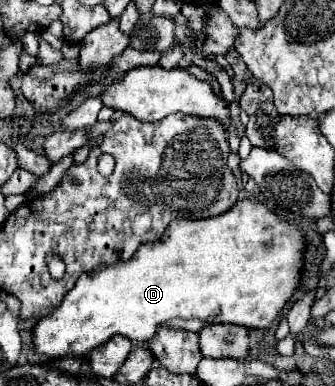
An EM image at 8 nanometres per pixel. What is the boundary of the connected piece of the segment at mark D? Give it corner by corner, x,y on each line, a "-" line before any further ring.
241,199
231,211
209,219
175,219
165,229
161,241
141,245
129,261
83,273
65,295
61,307
41,319
33,329
35,349
51,359
63,355
79,357
107,343
113,335
125,335
131,341
149,341
161,325
189,331
199,331
211,323
267,329
301,285
305,245
305,233
295,223
281,219
257,199

